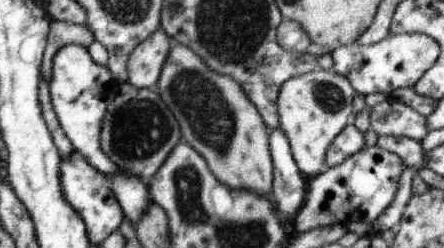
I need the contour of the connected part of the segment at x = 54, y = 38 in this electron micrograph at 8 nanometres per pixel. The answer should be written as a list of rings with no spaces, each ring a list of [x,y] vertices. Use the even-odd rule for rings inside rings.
[[[50,20],[50,32],[42,56],[42,80],[52,78],[52,58],[62,46],[76,44],[88,50],[88,46],[94,42],[94,34],[86,28],[86,24],[66,24],[66,22],[54,22]]]

